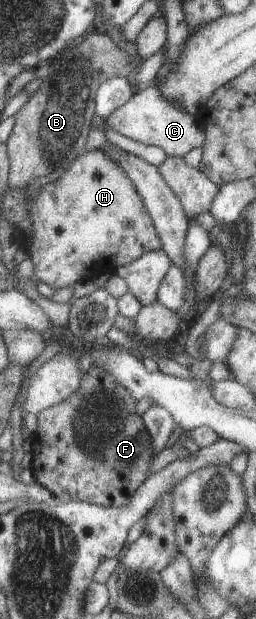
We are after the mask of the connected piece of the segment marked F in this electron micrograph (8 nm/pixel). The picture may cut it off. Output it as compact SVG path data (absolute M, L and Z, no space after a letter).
M91 364L87 372L83 373L78 385L78 388L68 398L65 398L57 405L41 410L36 415L37 428L31 434L31 463L30 471L33 475L34 481L46 490L51 492L52 497L55 497L60 503L67 503L70 501L82 501L93 505L100 505L103 507L121 507L126 506L136 489L146 480L148 476L148 468L152 462L154 451L152 450L152 443L150 435L147 433L142 419L134 412L135 400L119 385L113 378L109 377L103 370Z

